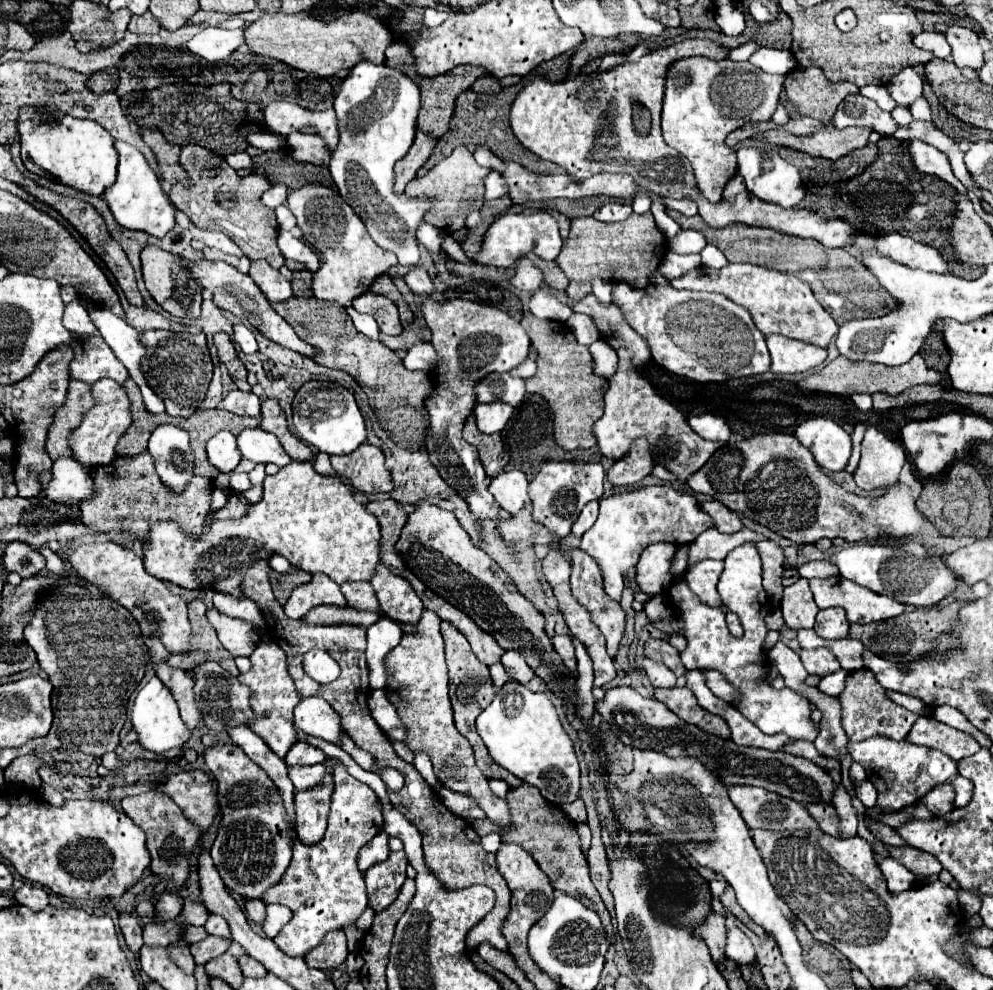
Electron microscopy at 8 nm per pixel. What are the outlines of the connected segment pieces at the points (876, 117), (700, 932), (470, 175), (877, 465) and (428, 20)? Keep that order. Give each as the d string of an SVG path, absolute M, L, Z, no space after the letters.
M850 94L842 104L838 104L836 114L830 122L834 128L848 128L848 126L870 126L872 130L880 132L882 136L894 134L898 128L892 120L890 112L878 108L878 104L870 98L864 98L860 94Z
M710 914L702 926L696 928L696 936L700 940L704 940L704 944L708 946L710 954L712 954L712 960L716 964L724 962L726 960L726 954L724 954L724 946L726 946L726 926L724 926L724 916L718 916L718 914Z
M466 146L454 148L452 156L446 156L446 160L440 160L426 176L414 178L406 186L406 196L430 196L434 200L434 208L424 216L428 224L434 224L436 228L442 228L446 232L460 230L464 226L466 216L472 210L480 210L484 204L484 180L490 174L490 168L484 168L476 164L472 152Z
M870 426L862 440L862 458L854 472L854 482L864 490L884 488L898 480L904 462L906 452L899 442Z
M426 8L424 14L422 14L422 24L424 26L440 26L446 18L448 18L450 12L442 12L442 10L436 10L436 8Z

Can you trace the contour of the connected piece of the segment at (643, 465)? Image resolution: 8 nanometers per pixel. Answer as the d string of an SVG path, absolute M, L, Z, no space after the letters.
M636 440L632 450L618 462L614 462L614 466L606 472L606 478L614 484L614 486L628 486L628 484L636 484L638 480L642 480L644 476L650 474L650 470L654 468L650 450L646 440Z

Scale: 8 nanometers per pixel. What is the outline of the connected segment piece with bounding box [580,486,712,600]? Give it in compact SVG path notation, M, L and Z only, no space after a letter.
M648 486L642 490L602 498L598 520L582 536L580 548L598 562L608 596L620 600L624 588L624 572L638 564L638 558L646 546L656 540L672 542L676 546L690 544L700 532L710 526L710 516L700 510L698 502L690 494L680 494L668 486Z

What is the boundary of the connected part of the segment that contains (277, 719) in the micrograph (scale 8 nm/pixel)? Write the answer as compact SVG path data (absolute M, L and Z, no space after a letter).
M272 640L260 642L256 646L256 650L250 654L250 664L252 664L252 668L238 676L238 680L242 684L246 684L252 692L250 706L252 706L254 718L250 720L248 726L254 734L258 734L264 740L264 744L276 756L284 758L286 752L290 750L290 746L294 746L298 740L298 732L294 728L294 708L298 702L302 702L302 696L286 672L286 654L276 642L272 642Z

